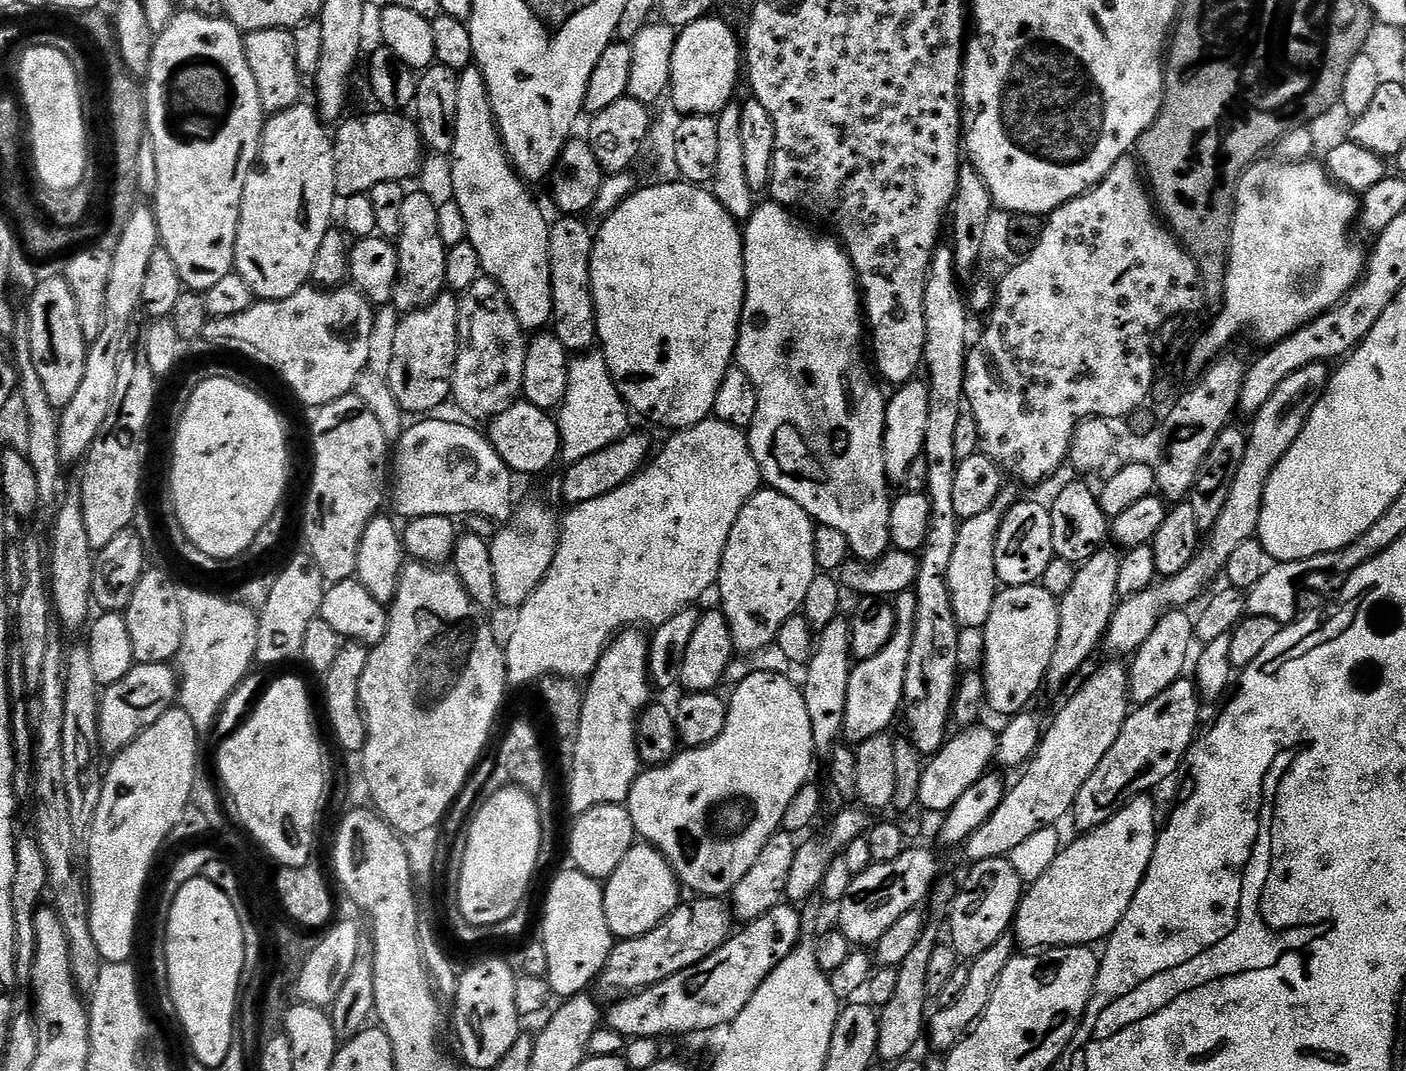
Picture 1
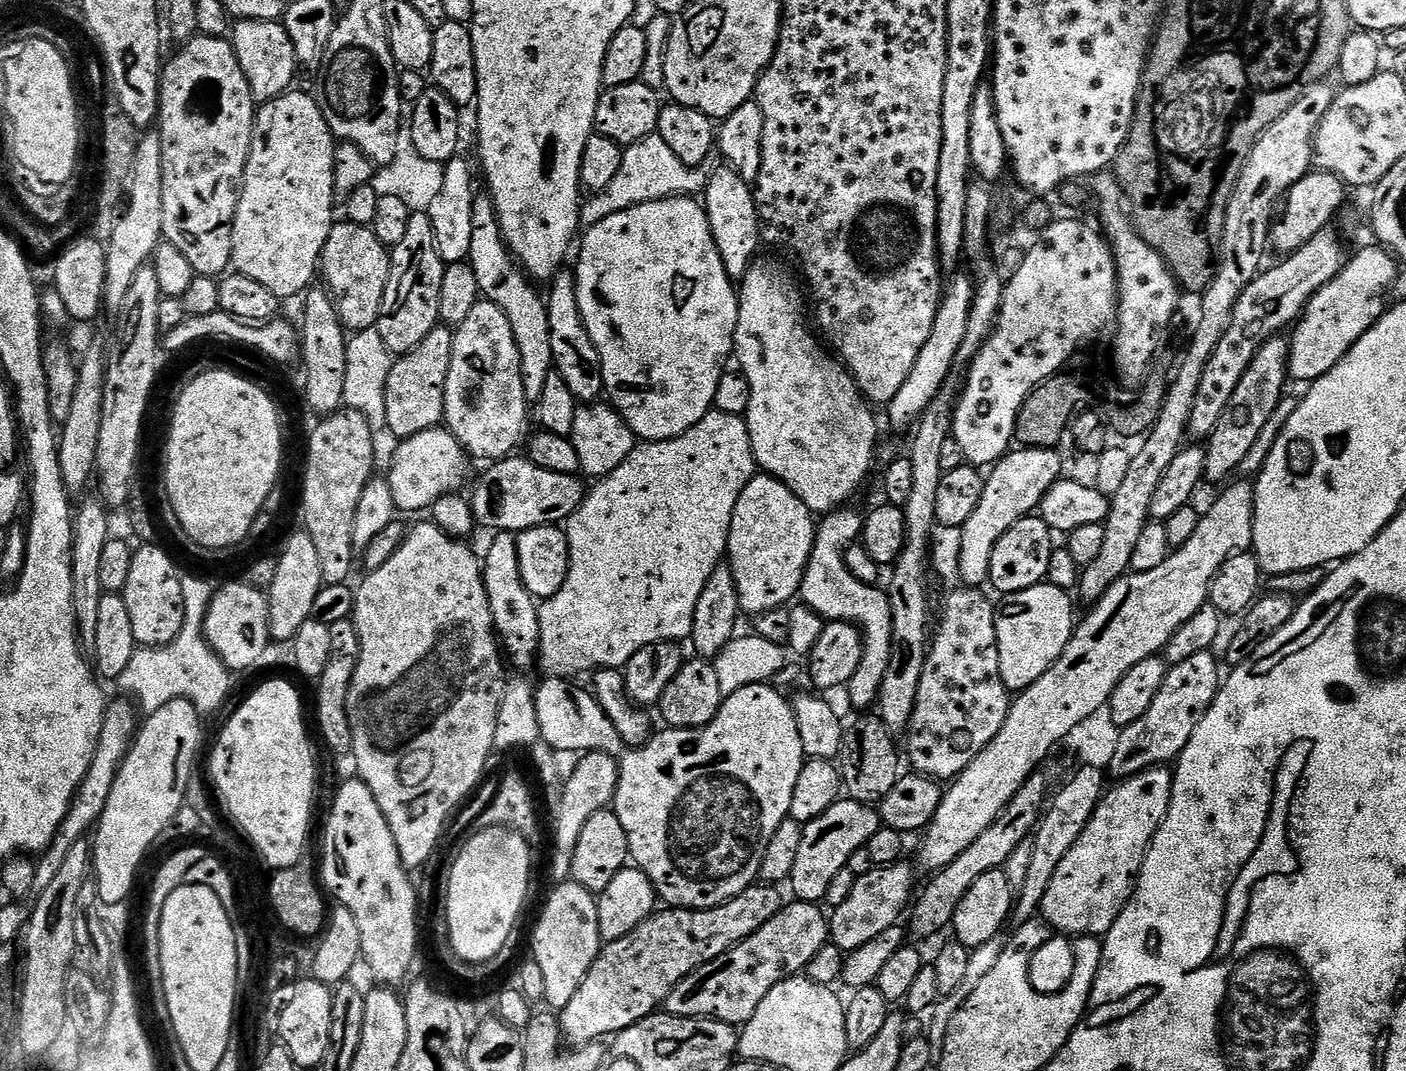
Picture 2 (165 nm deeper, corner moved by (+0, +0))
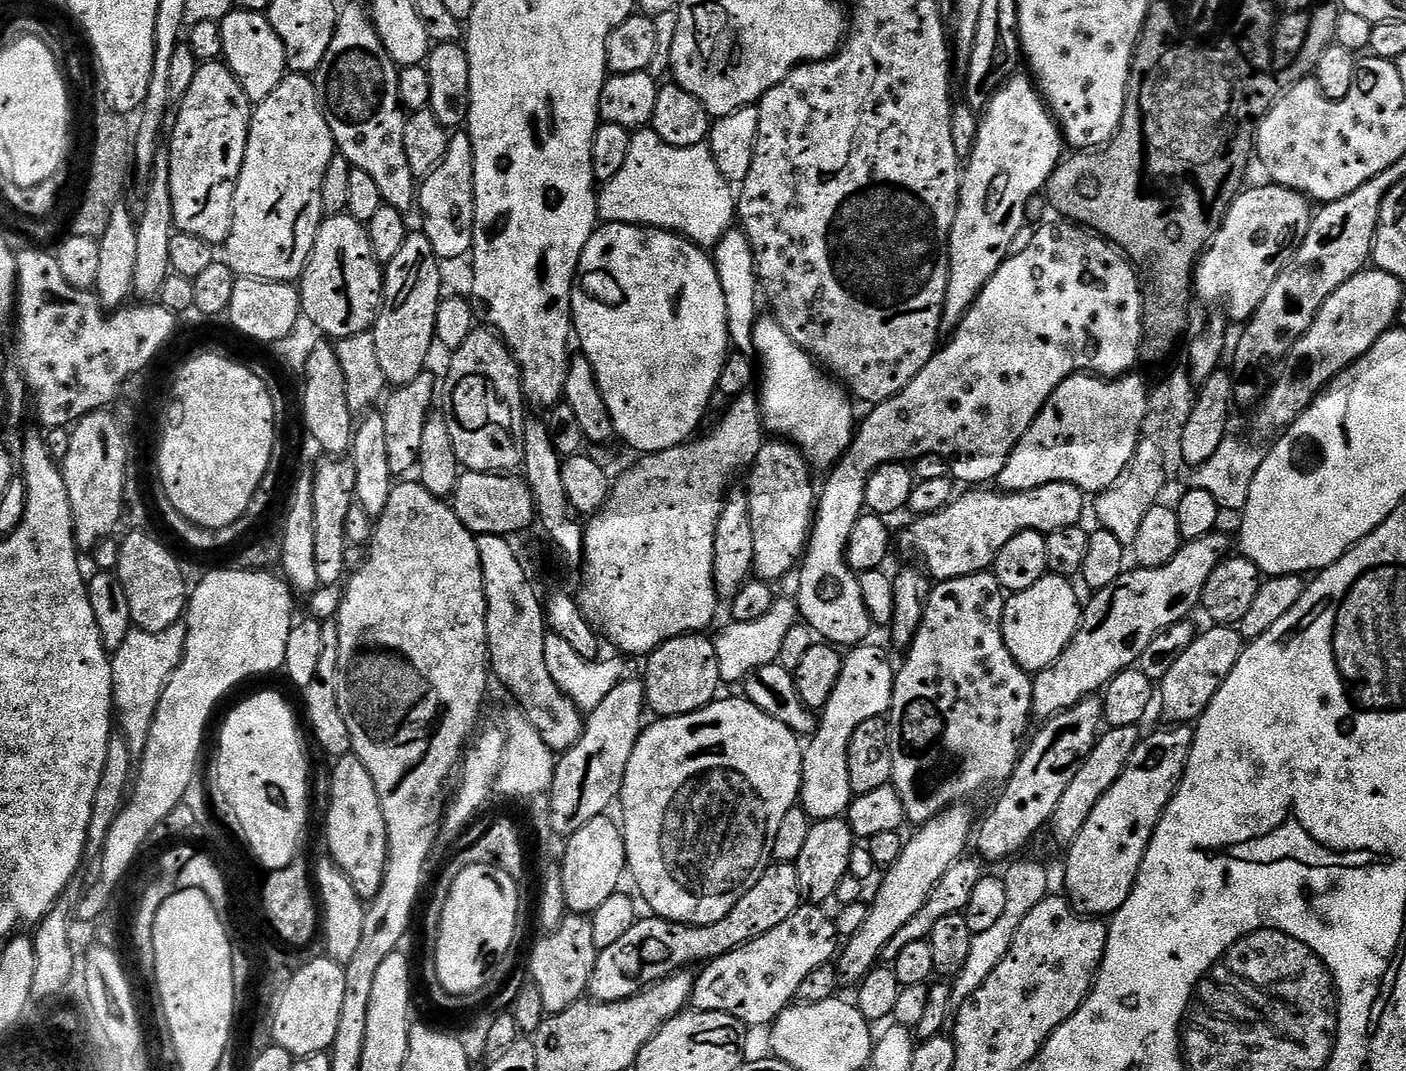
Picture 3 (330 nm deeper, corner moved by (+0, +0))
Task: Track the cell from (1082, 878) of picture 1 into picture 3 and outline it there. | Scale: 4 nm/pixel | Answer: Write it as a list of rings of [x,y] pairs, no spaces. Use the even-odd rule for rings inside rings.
[[[1172,726],[1167,729],[1169,732],[1156,732],[1153,736],[1145,735],[1139,746],[1134,750],[1134,754],[1130,758],[1128,767],[1124,769],[1123,774],[1118,778],[1118,782],[1114,782],[1114,786],[1110,786],[1110,790],[1106,790],[1106,794],[1098,802],[1098,806],[1094,806],[1094,811],[1090,813],[1090,819],[1086,821],[1086,826],[1082,826],[1082,834],[1078,834],[1078,838],[1067,849],[1068,861],[1064,864],[1064,884],[1068,887],[1066,891],[1066,899],[1072,905],[1075,911],[1089,918],[1108,918],[1120,909],[1126,902],[1126,898],[1130,898],[1132,888],[1136,884],[1136,875],[1142,866],[1142,858],[1148,849],[1148,843],[1152,841],[1154,830],[1160,821],[1160,815],[1167,808],[1172,796],[1176,793],[1176,787],[1180,784],[1180,777],[1184,775],[1184,767],[1188,765],[1188,755],[1192,749],[1193,729],[1188,726]]]

